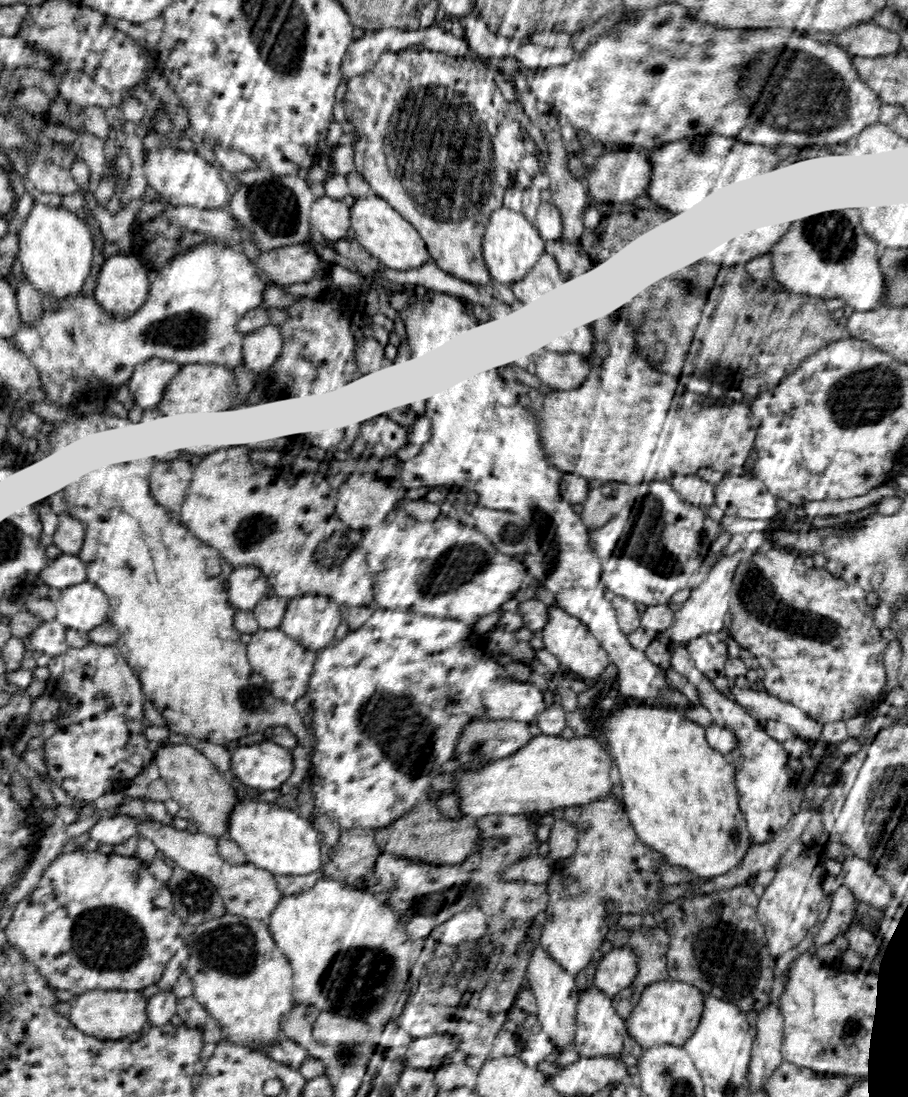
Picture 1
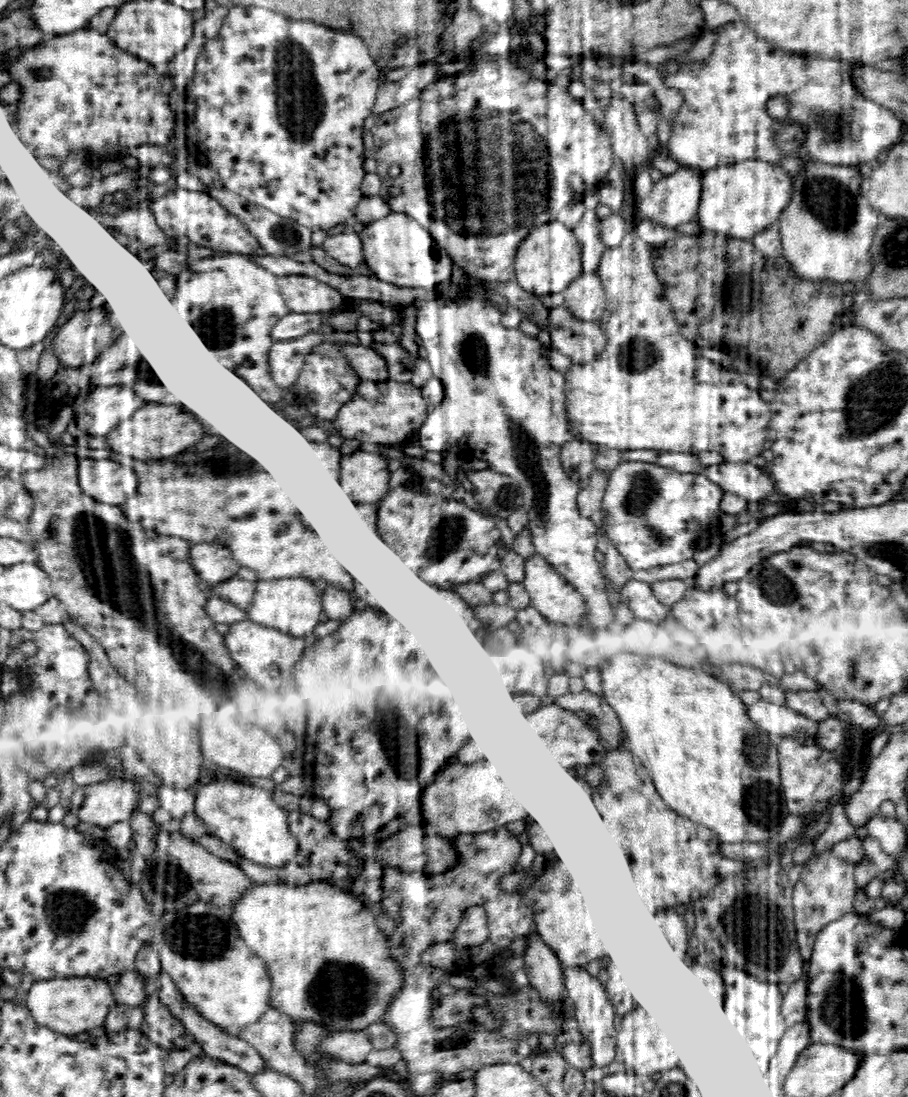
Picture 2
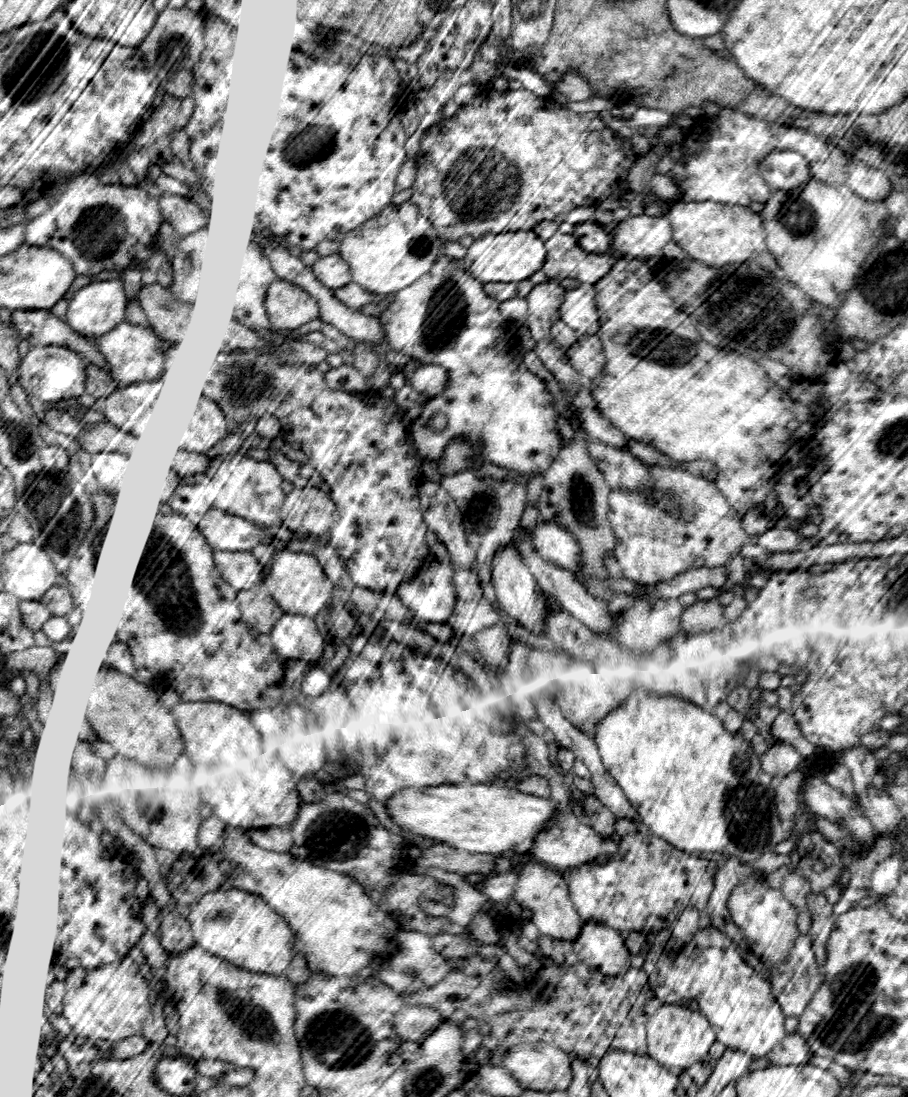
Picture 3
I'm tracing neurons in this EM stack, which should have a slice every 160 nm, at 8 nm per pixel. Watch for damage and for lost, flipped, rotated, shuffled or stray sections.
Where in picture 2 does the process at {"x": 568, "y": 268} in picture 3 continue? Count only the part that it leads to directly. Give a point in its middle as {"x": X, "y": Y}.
{"x": 592, "y": 249}

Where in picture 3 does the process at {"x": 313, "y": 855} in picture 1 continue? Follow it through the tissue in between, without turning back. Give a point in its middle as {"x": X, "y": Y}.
{"x": 245, "y": 791}

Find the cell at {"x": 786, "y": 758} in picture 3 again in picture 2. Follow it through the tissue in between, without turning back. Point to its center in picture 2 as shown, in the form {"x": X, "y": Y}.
{"x": 778, "y": 721}

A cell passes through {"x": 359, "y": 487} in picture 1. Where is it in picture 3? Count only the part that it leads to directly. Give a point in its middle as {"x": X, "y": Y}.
{"x": 312, "y": 512}

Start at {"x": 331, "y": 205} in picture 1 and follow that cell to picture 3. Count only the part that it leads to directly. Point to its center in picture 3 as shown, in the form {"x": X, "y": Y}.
{"x": 331, "y": 269}

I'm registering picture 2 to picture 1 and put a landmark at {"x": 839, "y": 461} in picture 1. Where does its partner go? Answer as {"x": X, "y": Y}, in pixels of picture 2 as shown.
{"x": 854, "y": 450}

